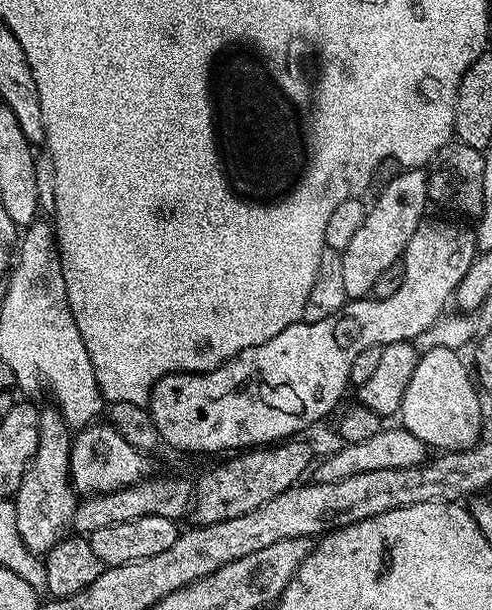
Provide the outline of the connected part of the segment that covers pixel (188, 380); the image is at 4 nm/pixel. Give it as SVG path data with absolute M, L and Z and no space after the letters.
M424 220L403 252L401 260L405 267L405 283L401 283L397 295L389 295L389 299L384 301L348 300L342 313L334 313L329 319L320 321L299 319L284 324L287 326L280 333L273 334L268 341L260 345L251 343L245 351L208 373L170 373L162 377L152 389L149 402L153 423L157 423L162 444L172 445L183 453L219 453L222 449L246 451L302 434L299 433L302 429L317 424L322 417L334 411L343 392L349 389L353 362L361 351L365 351L365 347L385 346L398 341L414 342L417 335L445 313L447 301L449 305L454 298L455 288L461 279L465 279L476 256L475 229L471 225Z

